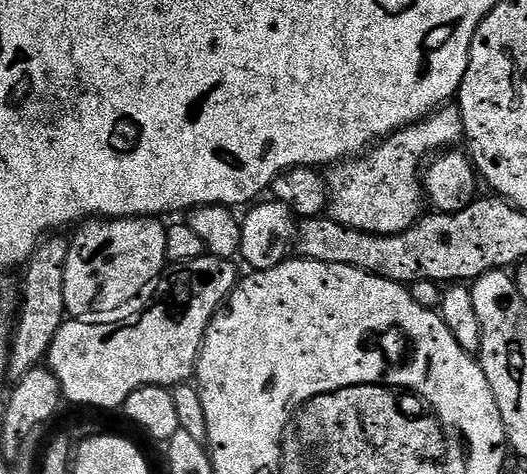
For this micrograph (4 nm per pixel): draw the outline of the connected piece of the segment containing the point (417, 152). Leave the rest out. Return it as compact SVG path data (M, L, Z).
M443 107L416 125L398 129L366 153L330 166L325 177L329 215L345 227L373 235L397 235L413 227L425 213L425 194L420 177L425 162L440 151L454 150L458 146L455 144L463 140L458 108Z

